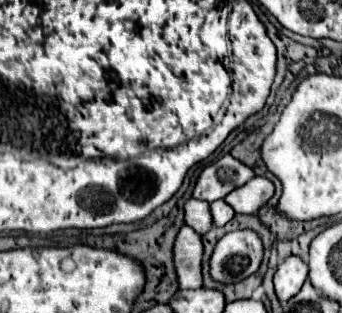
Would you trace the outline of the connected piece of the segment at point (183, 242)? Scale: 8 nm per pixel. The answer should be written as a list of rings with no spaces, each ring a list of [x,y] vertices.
[[[182,226],[182,232],[176,238],[176,250],[174,250],[180,288],[202,288],[204,284],[202,256],[204,256],[202,234],[192,230],[190,226]]]

